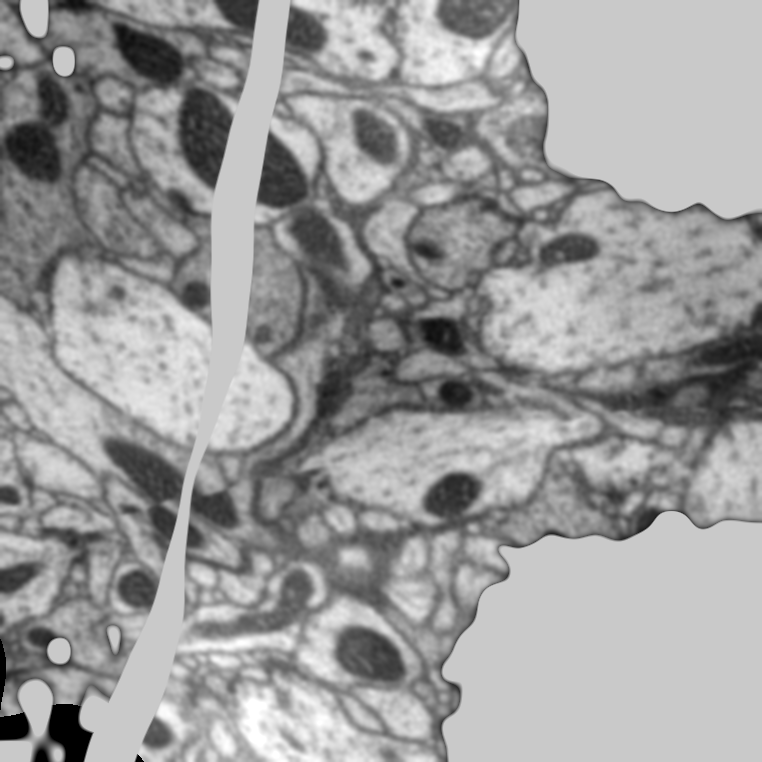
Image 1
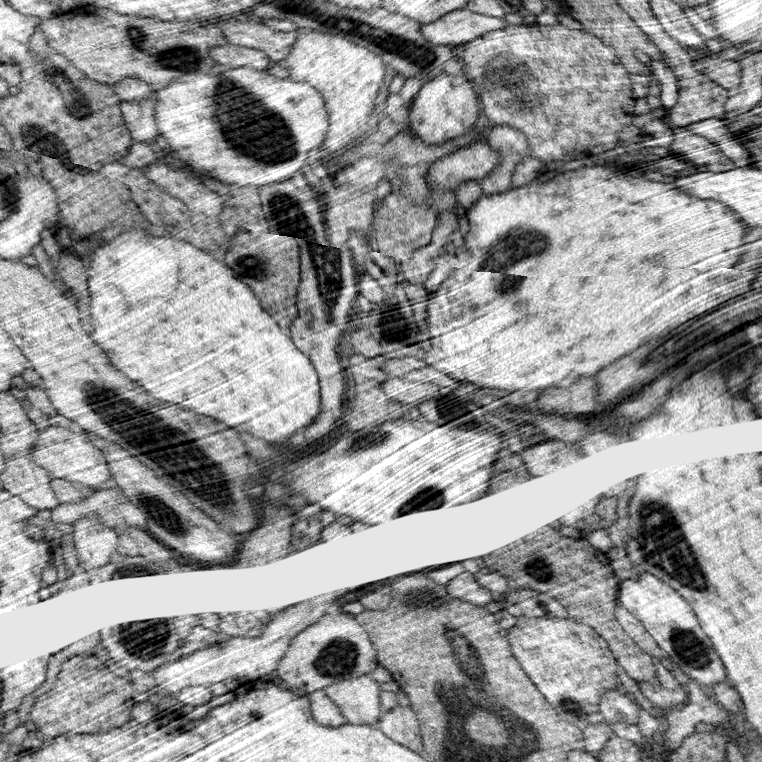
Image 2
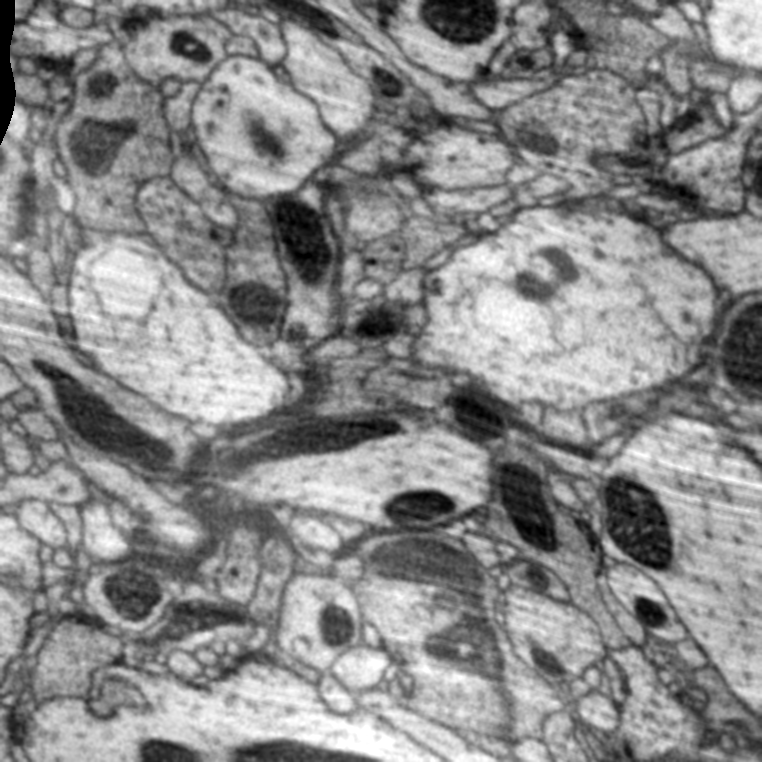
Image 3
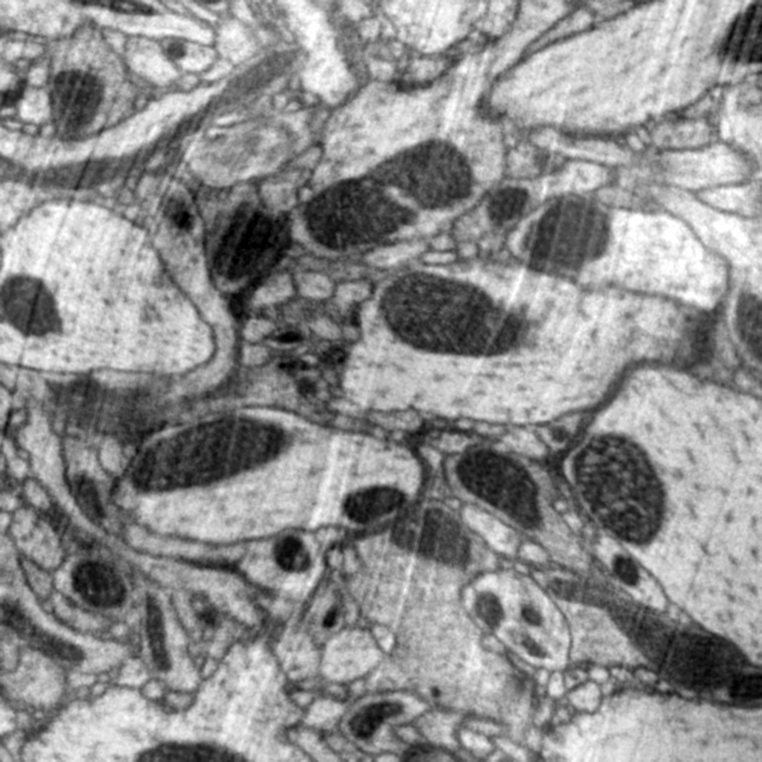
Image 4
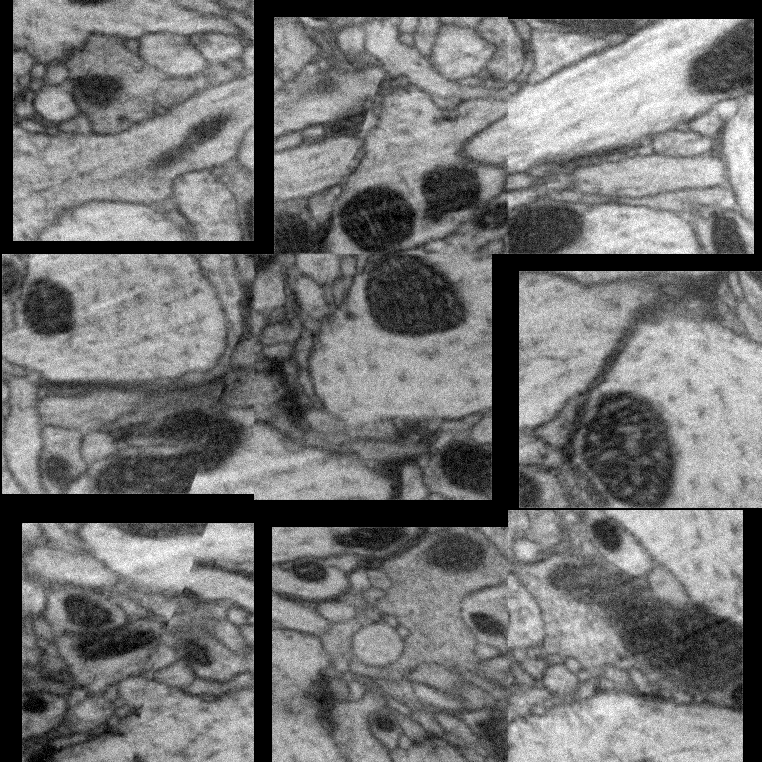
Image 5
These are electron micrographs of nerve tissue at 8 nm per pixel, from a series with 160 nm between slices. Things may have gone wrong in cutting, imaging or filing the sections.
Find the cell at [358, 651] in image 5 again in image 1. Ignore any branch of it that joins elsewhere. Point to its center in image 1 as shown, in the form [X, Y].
[407, 714]

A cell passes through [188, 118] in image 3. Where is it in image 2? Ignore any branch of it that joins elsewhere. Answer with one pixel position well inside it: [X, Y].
[141, 117]

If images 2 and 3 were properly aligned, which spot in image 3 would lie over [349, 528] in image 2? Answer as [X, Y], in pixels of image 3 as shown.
[338, 514]

